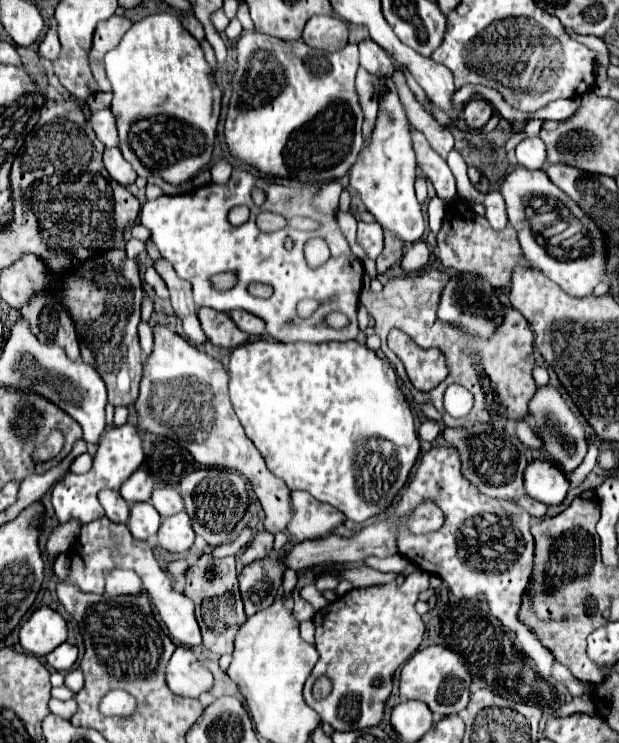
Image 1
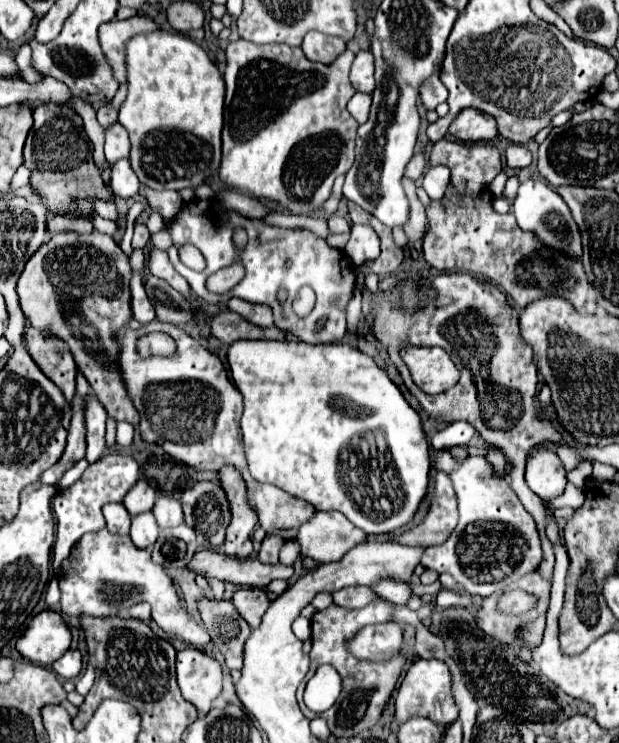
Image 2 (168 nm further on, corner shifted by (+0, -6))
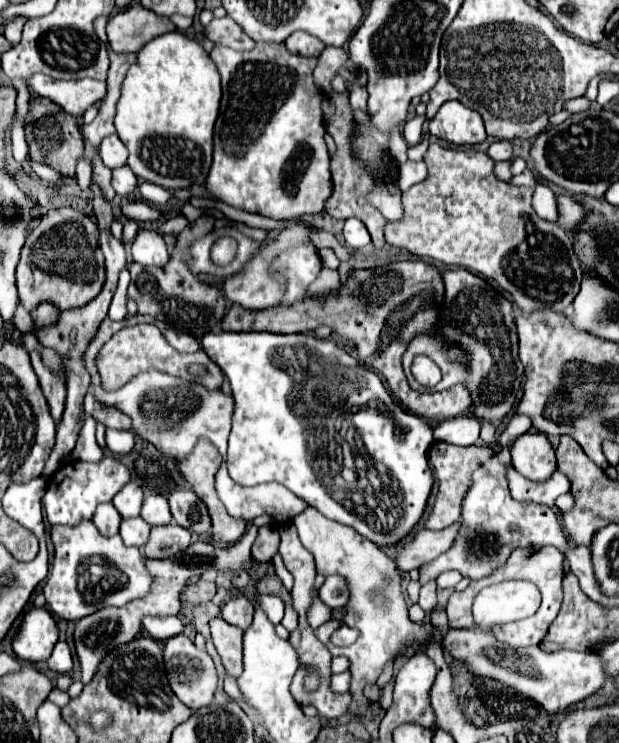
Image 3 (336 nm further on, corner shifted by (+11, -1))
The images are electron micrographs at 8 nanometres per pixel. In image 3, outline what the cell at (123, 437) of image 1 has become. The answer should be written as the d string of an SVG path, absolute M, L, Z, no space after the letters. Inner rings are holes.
M105 456L101 462L81 462L69 460L65 462L47 484L47 492L43 496L45 514L51 526L77 526L83 520L93 518L93 510L101 502L111 502L113 496L129 482L129 470L115 458Z

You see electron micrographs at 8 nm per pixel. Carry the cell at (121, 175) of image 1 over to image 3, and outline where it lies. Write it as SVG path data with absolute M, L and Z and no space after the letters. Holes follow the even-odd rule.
M119 166L119 168L111 170L111 186L115 188L117 194L127 196L137 188L137 178L129 170L129 166Z

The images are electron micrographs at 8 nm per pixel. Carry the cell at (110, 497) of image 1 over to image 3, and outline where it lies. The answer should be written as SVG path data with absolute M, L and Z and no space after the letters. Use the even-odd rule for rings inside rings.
M105 502L97 506L93 514L93 524L99 528L103 536L115 536L119 534L119 524L121 524L121 514L115 510L111 502Z

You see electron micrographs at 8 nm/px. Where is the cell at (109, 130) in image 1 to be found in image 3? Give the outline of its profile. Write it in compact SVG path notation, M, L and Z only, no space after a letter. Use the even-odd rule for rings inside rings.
M111 134L109 138L105 138L105 142L101 142L99 150L101 150L101 160L107 168L117 168L127 162L127 148L119 140L117 134Z

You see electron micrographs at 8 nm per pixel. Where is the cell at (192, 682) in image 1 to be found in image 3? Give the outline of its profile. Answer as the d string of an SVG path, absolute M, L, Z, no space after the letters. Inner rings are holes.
M177 634L177 636L169 638L163 646L163 654L165 654L167 678L169 678L173 692L177 694L177 698L191 710L209 706L213 700L213 694L215 694L215 688L217 688L217 672L215 672L211 656L207 652L199 650L185 634Z

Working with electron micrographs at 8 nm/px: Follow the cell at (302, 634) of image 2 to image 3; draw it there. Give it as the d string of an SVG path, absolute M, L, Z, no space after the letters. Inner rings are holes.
M259 596L259 606L265 610L265 614L269 616L269 620L273 624L279 624L283 620L283 602L277 596Z

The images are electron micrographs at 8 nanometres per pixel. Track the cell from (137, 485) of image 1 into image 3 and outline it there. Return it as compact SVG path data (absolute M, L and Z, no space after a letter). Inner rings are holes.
M131 480L129 484L123 486L123 490L119 490L113 498L113 504L117 508L117 512L123 518L131 518L131 516L139 516L141 512L141 504L143 504L143 490L141 486Z

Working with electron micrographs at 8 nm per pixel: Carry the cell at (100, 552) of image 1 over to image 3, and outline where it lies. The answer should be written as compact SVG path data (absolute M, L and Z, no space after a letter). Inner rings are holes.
M81 522L81 526L53 526L51 542L55 546L55 556L43 594L49 610L59 618L81 620L101 608L125 606L151 592L153 578L141 550L125 546L119 536L101 536L93 522Z

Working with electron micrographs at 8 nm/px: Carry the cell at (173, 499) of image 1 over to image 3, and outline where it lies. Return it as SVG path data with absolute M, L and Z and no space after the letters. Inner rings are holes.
M153 494L153 496L145 498L143 510L141 510L141 518L145 522L149 522L151 526L161 526L161 524L173 522L167 498L163 498L161 494Z

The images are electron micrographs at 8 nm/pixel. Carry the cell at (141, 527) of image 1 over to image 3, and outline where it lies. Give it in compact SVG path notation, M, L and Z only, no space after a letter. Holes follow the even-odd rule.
M141 516L125 518L121 522L121 538L127 546L141 548L149 538L149 524Z

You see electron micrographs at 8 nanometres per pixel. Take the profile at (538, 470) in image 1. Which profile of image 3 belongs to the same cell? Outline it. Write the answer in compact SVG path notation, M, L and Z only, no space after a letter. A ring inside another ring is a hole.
M523 434L511 446L513 468L531 482L545 482L557 470L555 452L545 434Z

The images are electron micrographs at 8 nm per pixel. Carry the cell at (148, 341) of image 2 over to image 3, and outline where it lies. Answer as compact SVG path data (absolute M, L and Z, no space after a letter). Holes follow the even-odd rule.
M137 324L137 326L129 326L129 328L123 328L119 330L111 340L109 344L103 346L101 354L99 354L99 360L97 360L97 368L99 368L99 374L103 378L103 386L105 388L119 388L123 386L125 382L129 382L129 378L133 378L135 374L147 370L147 368L157 368L161 372L167 372L167 374L173 374L173 376L181 376L181 378L187 378L191 382L201 382L201 384L207 384L207 388L219 388L221 382L223 382L223 372L221 368L209 360L209 356L199 350L197 354L181 354L177 352L167 340L165 336L161 334L161 330L155 326L155 324ZM191 364L201 364L207 368L207 374L201 374L195 378L195 374L189 372L189 366Z

